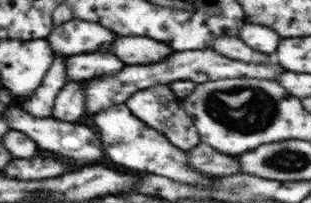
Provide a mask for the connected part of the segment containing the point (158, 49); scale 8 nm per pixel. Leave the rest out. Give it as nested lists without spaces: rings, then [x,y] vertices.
[[[121,36],[111,52],[115,56],[119,56],[125,64],[155,64],[165,60],[169,54],[173,54],[173,50],[167,44],[155,42],[151,38],[125,38]]]

